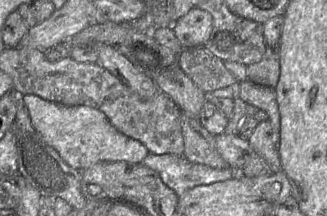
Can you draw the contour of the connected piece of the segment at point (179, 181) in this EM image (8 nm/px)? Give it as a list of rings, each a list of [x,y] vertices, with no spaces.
[[[149,153],[141,162],[156,171],[163,183],[173,190],[178,197],[188,190],[200,186],[222,182],[236,177],[240,169],[215,169],[193,163],[183,155]]]

